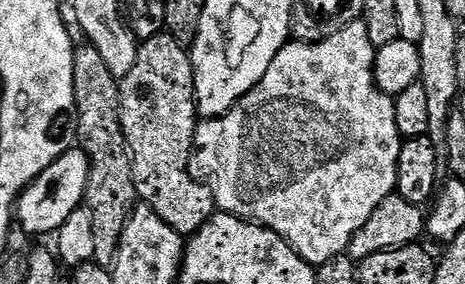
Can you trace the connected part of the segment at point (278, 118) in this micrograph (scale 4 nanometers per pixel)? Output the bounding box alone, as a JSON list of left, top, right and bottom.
[194,20,402,267]

